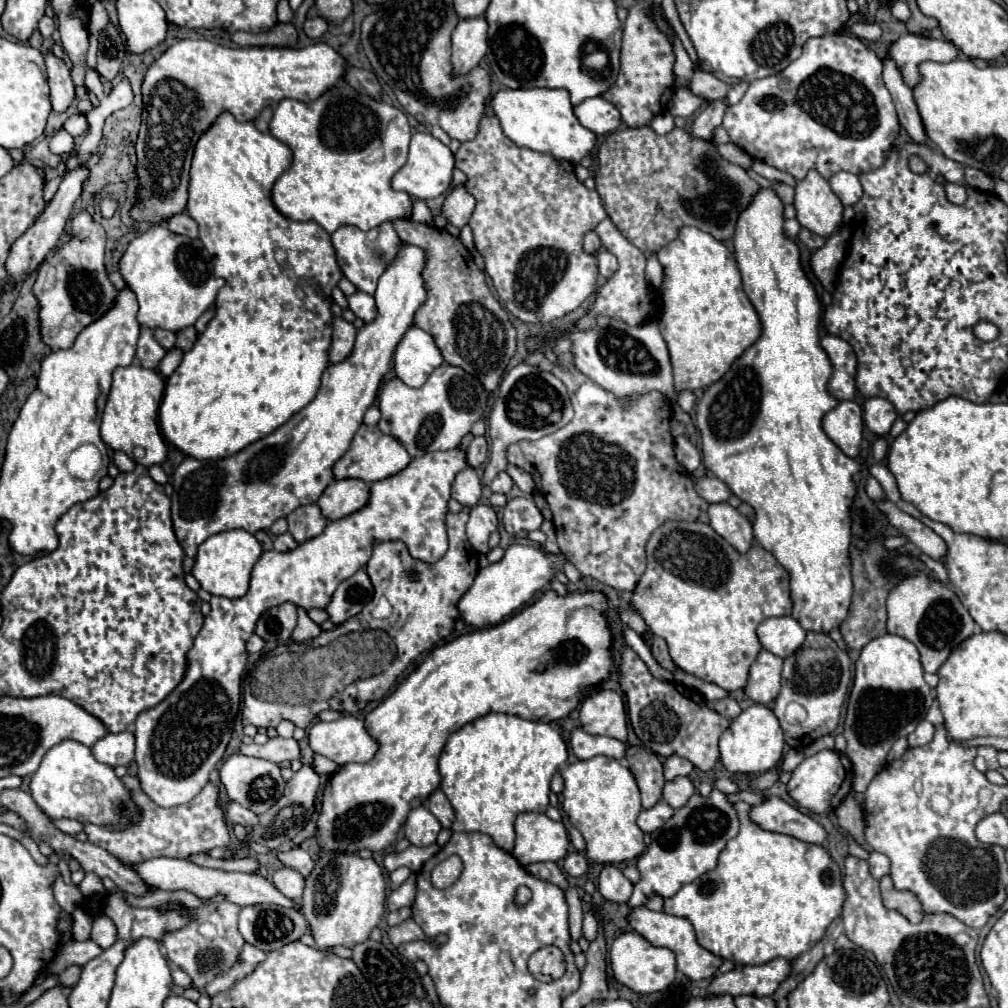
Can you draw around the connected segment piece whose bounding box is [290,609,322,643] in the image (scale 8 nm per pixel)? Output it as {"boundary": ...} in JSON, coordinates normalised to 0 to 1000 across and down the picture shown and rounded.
{"boundary":[[[296,604],[296,620],[290,626],[290,632],[288,634],[292,638],[304,638],[304,636],[315,632],[317,628],[319,628],[319,624],[312,616],[308,616],[308,612],[304,610],[304,606],[302,604]]]}

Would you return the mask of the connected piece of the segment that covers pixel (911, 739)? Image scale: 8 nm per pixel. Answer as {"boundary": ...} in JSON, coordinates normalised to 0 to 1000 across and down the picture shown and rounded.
{"boundary":[[[915,713],[909,721],[909,725],[901,729],[901,737],[903,737],[903,741],[911,741],[911,739],[919,739],[921,735],[925,735],[925,731],[927,731],[927,719],[923,715]]]}

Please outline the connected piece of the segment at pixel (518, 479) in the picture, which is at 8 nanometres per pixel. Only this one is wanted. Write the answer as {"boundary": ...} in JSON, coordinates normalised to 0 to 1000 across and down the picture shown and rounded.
{"boundary":[[[504,459],[504,471],[508,473],[508,477],[520,487],[520,489],[528,489],[530,487],[530,477],[528,477],[528,471],[526,469],[522,469],[520,465],[516,465],[516,463],[512,463],[512,461],[508,461],[508,459]]]}

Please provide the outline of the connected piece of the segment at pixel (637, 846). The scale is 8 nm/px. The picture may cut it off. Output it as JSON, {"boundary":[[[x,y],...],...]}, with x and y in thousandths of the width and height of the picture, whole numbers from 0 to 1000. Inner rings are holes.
{"boundary":[[[593,749],[593,751],[581,753],[581,755],[571,755],[567,759],[562,759],[556,767],[560,771],[558,803],[562,805],[565,816],[579,828],[581,846],[587,854],[591,854],[591,856],[617,856],[617,854],[627,854],[639,846],[639,842],[641,842],[639,832],[637,832],[639,826],[631,818],[631,811],[637,805],[635,785],[633,785],[629,769],[625,767],[625,763],[617,755]]]}

